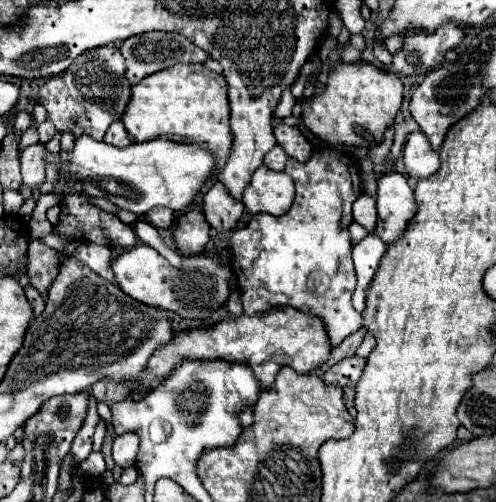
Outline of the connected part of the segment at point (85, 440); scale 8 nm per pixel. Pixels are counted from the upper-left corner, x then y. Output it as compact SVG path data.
M88 390L88 396L90 396L88 414L86 414L86 420L84 420L80 432L76 434L76 438L72 442L72 450L70 450L70 456L76 464L82 464L90 456L90 452L92 452L92 434L94 434L96 424L100 422L100 416L96 412L96 400L94 400L90 390Z

